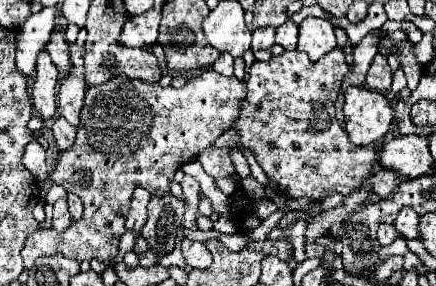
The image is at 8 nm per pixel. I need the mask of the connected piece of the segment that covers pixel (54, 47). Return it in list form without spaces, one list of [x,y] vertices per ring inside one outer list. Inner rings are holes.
[[[60,30],[52,32],[52,36],[46,44],[46,50],[50,52],[52,62],[58,66],[58,70],[66,74],[70,70],[70,54],[68,54],[68,42],[64,40],[64,34]]]

